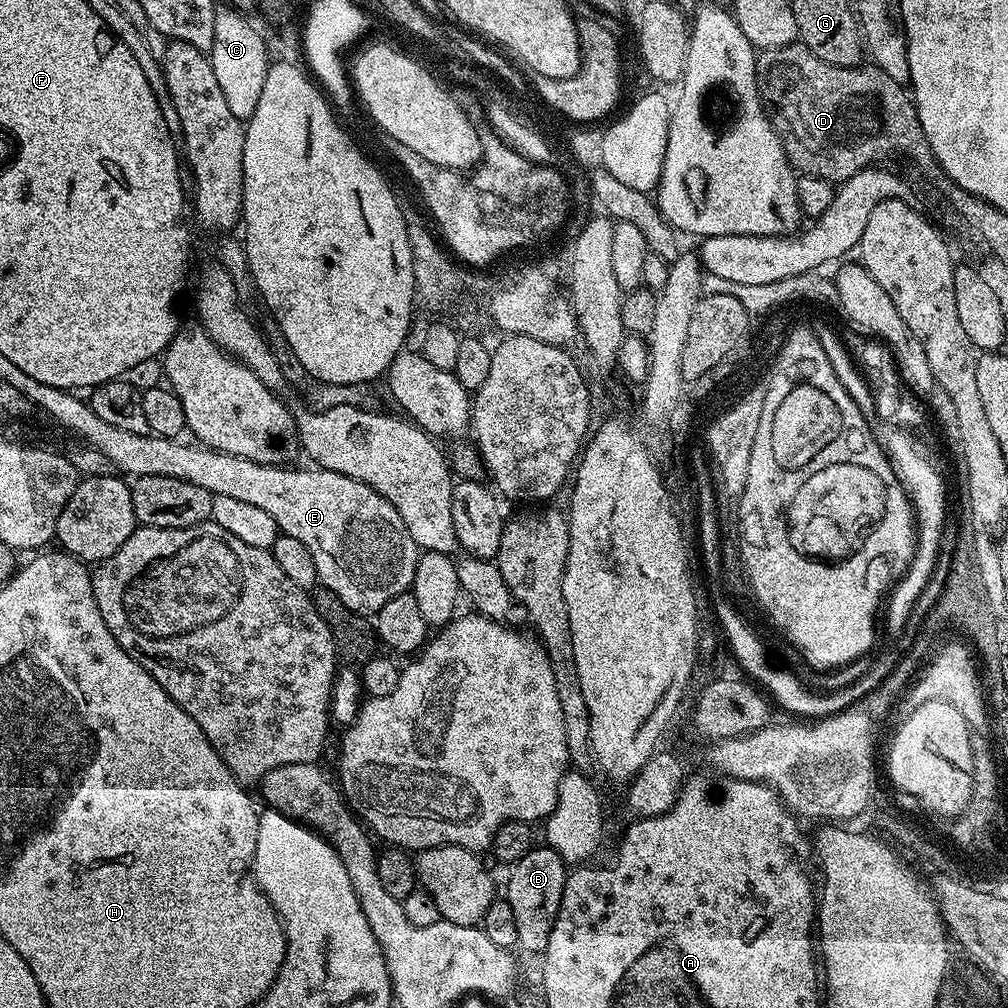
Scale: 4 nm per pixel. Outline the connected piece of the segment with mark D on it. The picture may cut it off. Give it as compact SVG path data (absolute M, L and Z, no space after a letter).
M800 42L788 44L784 48L766 49L757 55L756 79L760 81L763 99L773 113L776 111L780 115L779 123L785 124L782 139L793 169L797 173L817 176L828 180L833 186L839 186L863 168L888 162L884 160L891 156L905 156L906 159L913 160L922 171L935 173L938 165L926 142L926 134L922 134L909 89L890 78L890 74L881 68L864 67L830 66L830 62L822 62L822 58L815 56Z

